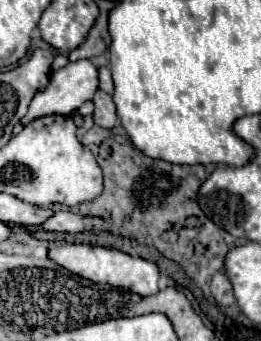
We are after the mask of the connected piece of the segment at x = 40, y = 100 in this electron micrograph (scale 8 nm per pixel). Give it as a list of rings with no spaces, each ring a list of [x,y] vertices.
[[[77,60],[77,62],[69,62],[67,66],[63,66],[57,72],[51,72],[51,80],[47,84],[47,88],[43,88],[41,92],[35,94],[29,112],[25,114],[25,118],[21,120],[21,124],[27,124],[35,118],[41,116],[49,116],[49,114],[65,114],[69,116],[71,112],[75,112],[83,102],[89,102],[95,94],[95,90],[99,88],[99,80],[97,80],[97,68],[89,62],[89,60]]]

